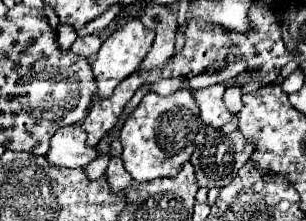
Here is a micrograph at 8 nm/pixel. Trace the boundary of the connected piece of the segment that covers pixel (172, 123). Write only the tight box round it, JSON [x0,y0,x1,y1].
[119,91,207,181]

